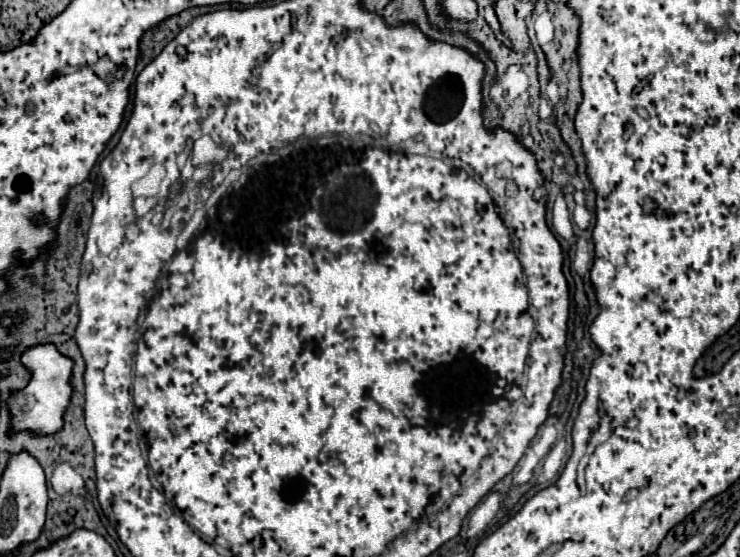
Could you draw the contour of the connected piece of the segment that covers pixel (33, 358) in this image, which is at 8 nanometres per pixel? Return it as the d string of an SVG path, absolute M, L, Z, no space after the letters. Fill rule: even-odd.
M54 344L36 346L36 348L26 350L26 354L22 354L22 362L32 372L32 380L16 396L18 414L14 414L12 418L12 430L14 432L32 430L32 432L42 432L42 434L54 434L58 428L62 428L62 414L66 406L70 404L70 396L72 396L70 374L72 374L74 362L62 356Z

